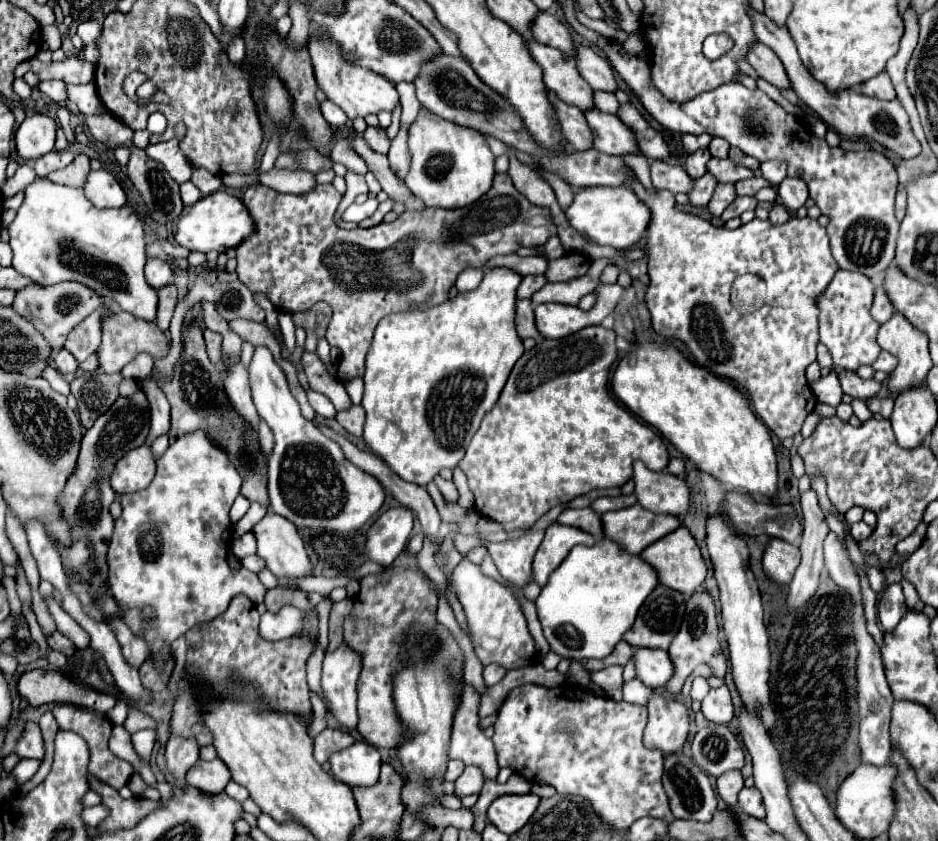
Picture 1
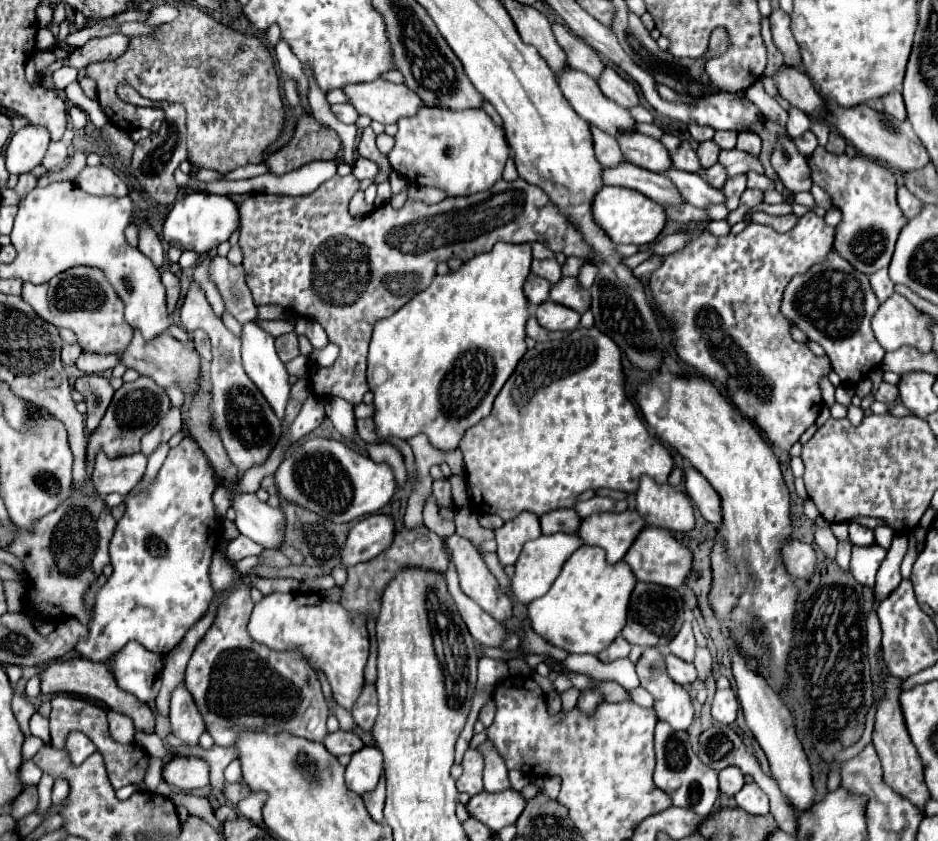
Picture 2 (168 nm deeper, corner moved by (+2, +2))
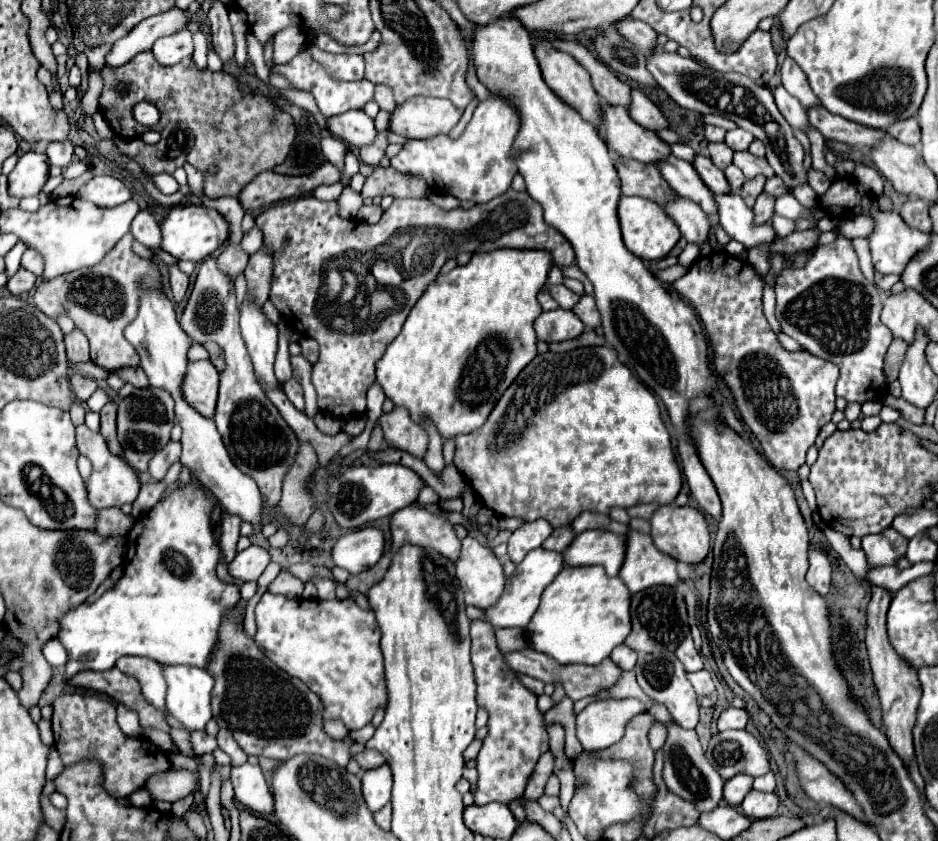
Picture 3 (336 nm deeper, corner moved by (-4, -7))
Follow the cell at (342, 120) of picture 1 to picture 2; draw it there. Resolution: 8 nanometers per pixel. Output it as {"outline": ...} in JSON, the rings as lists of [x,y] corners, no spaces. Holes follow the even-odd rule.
{"outline":[[[344,103],[344,105],[332,105],[330,109],[332,109],[332,113],[334,113],[342,123],[354,123],[354,121],[358,119],[356,109],[354,109],[352,105],[348,105],[348,103]]]}

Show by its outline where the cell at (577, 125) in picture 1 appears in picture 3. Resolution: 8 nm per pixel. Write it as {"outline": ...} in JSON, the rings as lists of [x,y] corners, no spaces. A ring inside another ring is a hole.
{"outline":[[[616,160],[616,170],[622,180],[622,194],[642,196],[660,206],[674,200],[678,194],[668,186],[654,164],[644,164],[638,160]]]}

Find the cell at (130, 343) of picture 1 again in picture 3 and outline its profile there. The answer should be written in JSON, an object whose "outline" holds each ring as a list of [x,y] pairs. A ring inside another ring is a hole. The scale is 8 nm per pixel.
{"outline":[[[208,360],[188,362],[188,374],[182,386],[184,398],[206,418],[212,418],[216,412],[218,384],[220,384],[220,374]]]}

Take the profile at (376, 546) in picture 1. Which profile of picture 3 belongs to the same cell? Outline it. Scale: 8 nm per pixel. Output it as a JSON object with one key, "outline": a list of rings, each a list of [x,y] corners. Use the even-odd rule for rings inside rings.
{"outline":[[[362,528],[340,536],[332,548],[332,560],[336,566],[350,574],[360,574],[372,568],[384,552],[384,536],[378,528]]]}

